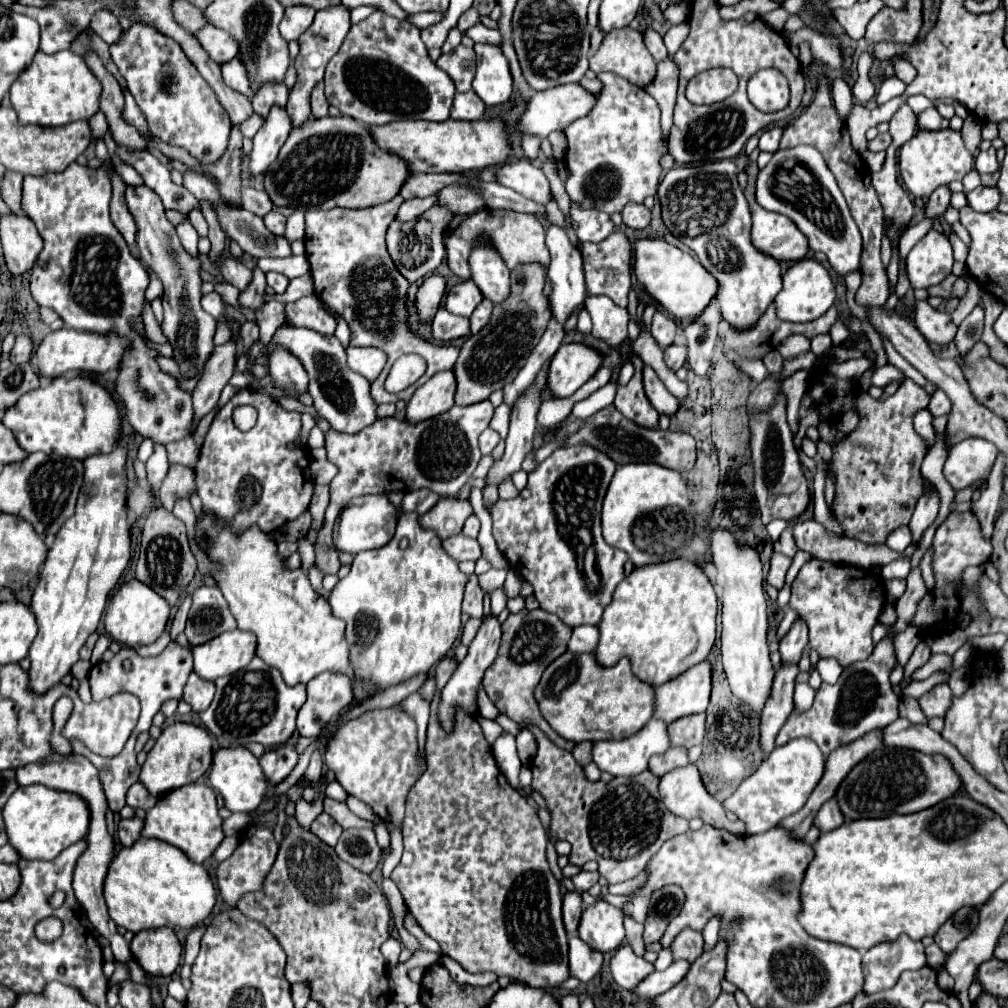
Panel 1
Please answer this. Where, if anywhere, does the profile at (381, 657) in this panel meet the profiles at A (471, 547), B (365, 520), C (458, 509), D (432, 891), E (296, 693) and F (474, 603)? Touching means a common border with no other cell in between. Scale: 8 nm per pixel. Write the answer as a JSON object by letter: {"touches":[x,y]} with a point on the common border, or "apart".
{"A":{"touches":[446,552]},"B":{"touches":[387,542]},"C":{"touches":[428,529]},"D":{"touches":[436,664]},"E":"apart","F":{"touches":[463,594]}}

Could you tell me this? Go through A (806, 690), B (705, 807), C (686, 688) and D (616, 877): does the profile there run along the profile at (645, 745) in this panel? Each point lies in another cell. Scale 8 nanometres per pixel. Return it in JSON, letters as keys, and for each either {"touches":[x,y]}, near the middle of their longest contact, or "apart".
{"A":"apart","B":"apart","C":{"touches":[662,719]},"D":{"touches":[632,775]}}

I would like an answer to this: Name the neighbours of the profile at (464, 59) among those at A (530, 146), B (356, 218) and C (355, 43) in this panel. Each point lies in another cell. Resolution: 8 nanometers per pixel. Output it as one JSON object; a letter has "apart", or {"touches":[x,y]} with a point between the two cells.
{"A":"apart","B":"apart","C":{"touches":[447,75]}}

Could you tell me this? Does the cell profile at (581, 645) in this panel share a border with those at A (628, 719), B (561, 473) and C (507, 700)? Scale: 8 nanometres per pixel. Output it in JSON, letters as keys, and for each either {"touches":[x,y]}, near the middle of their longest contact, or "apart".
{"A":{"touches":[580,653]},"B":{"touches":[586,624]},"C":{"touches":[568,639]}}

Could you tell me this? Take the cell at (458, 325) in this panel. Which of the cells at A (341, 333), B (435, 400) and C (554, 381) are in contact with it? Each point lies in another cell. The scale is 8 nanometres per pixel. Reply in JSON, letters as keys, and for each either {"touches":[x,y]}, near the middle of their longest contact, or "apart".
{"A":"apart","B":"apart","C":"apart"}

